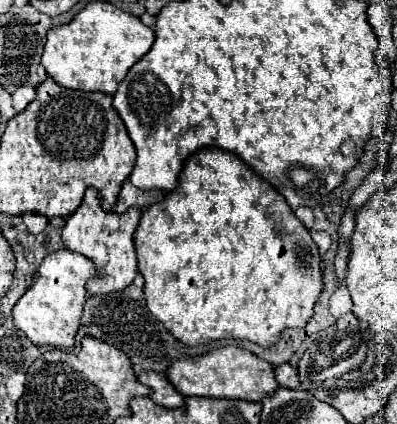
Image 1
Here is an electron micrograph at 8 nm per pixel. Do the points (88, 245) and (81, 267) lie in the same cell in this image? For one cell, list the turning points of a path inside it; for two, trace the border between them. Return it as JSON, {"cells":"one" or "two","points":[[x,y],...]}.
{"cells":"two","points":[[65,249],[82,254],[95,264],[97,275],[91,278],[86,287],[89,296]]}

